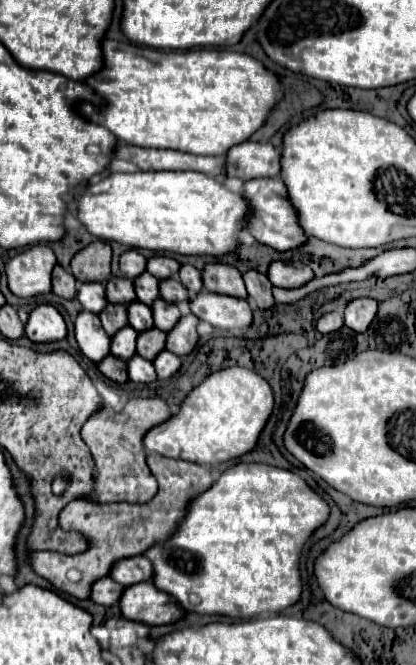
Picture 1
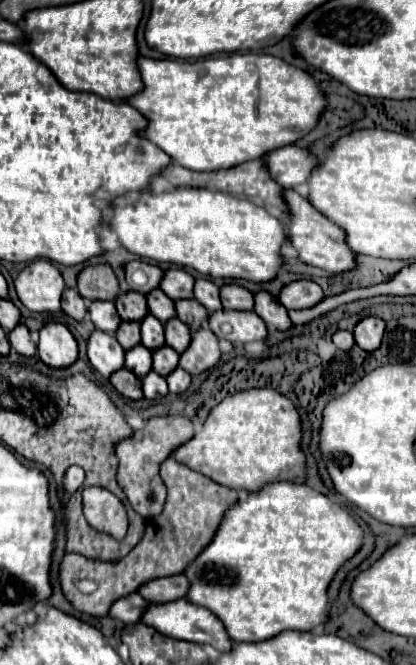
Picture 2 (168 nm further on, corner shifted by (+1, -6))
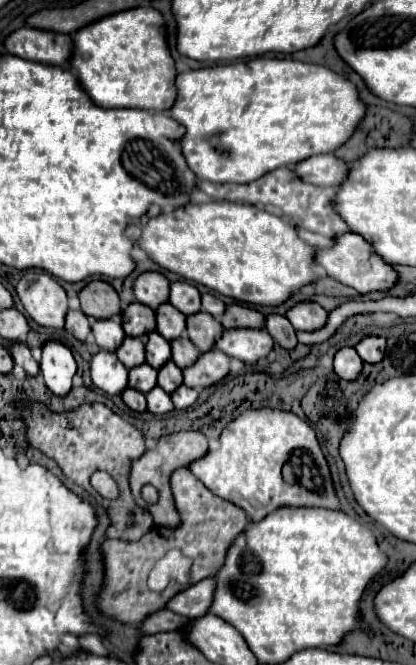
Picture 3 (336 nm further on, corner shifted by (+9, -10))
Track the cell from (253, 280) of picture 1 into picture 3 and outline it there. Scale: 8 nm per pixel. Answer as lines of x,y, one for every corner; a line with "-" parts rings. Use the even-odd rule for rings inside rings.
266,315
266,323
264,323
264,329
270,331
272,339
284,347
284,349
292,349
296,347
296,329
292,327
292,323
288,323
288,319
284,315

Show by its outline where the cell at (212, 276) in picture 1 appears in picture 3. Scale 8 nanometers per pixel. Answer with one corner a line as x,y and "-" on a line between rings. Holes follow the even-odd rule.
232,303
232,305
226,305
226,311
220,317
220,323
224,329
234,329
234,327
254,327
254,329
258,327
258,329
262,329
264,315
258,313
256,309
246,307
246,305

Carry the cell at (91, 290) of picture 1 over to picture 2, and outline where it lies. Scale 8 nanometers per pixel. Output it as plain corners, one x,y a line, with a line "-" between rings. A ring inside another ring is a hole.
92,301
88,307
88,315
92,319
92,323
96,325
96,329
114,335
122,323
116,305
112,301

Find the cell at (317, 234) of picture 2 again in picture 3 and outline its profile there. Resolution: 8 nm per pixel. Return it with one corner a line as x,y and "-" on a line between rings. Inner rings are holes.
344,233
344,235
336,235
334,245
330,249
316,249
316,263
320,267
324,267
324,271
328,273
328,277
354,287
358,293
370,293
370,291
380,291
380,289
390,289
396,283
396,271
384,263
374,249
370,247
370,243
366,243
360,235
356,233

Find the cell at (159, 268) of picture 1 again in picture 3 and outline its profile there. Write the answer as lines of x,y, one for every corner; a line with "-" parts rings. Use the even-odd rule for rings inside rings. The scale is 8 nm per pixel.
176,281
170,285
170,305
174,305
184,315
200,311
200,291
188,281

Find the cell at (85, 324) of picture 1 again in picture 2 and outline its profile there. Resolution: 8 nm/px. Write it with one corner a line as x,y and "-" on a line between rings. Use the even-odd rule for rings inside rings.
94,331
88,339
88,359
92,367
106,379
110,379
112,373
124,367
124,355
126,351
118,345
114,335

